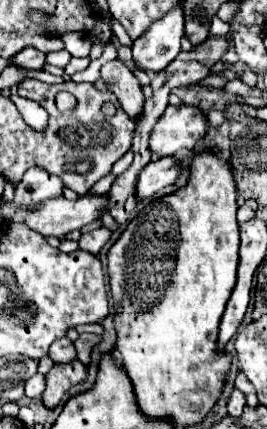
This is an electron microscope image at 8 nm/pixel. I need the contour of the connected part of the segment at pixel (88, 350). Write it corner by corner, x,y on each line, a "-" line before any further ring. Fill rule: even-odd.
80,334
78,336
78,340
74,342
74,346
76,346
76,352
78,352
78,358
88,366
90,364
90,354
92,354
92,348
94,346
98,346
100,344
100,336
96,336
96,334

